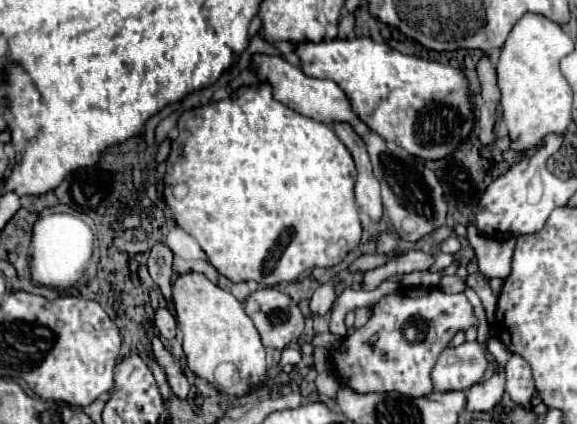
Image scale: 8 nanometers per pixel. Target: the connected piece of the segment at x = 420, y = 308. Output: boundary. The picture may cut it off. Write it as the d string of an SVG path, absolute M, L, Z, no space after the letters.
M404 286L404 288L400 288L398 292L384 296L384 298L372 308L370 320L368 320L362 328L356 328L350 336L346 336L346 338L340 342L340 346L338 346L336 350L330 352L330 362L332 362L332 366L334 366L336 374L338 374L340 384L342 384L342 386L348 386L350 390L354 390L354 392L358 392L358 394L368 394L368 392L400 392L400 394L406 394L406 396L420 398L420 396L426 396L426 394L432 392L430 370L434 368L434 362L436 362L438 354L448 346L448 342L452 340L452 336L454 336L458 330L462 330L462 328L468 330L468 328L474 326L474 324L478 324L478 320L476 320L474 312L472 312L472 306L470 306L470 302L468 302L468 298L466 298L464 294L446 294L446 292L442 292L440 288L406 288L406 286Z

